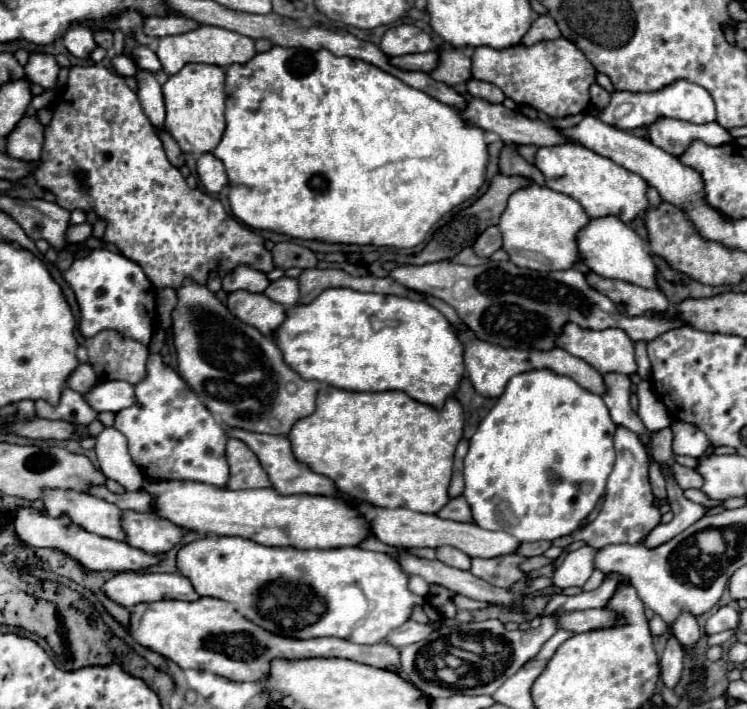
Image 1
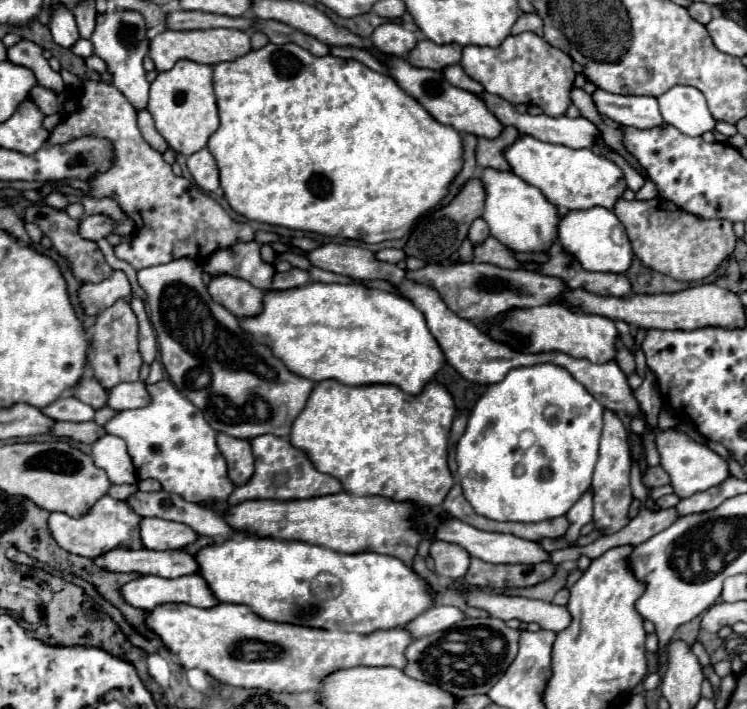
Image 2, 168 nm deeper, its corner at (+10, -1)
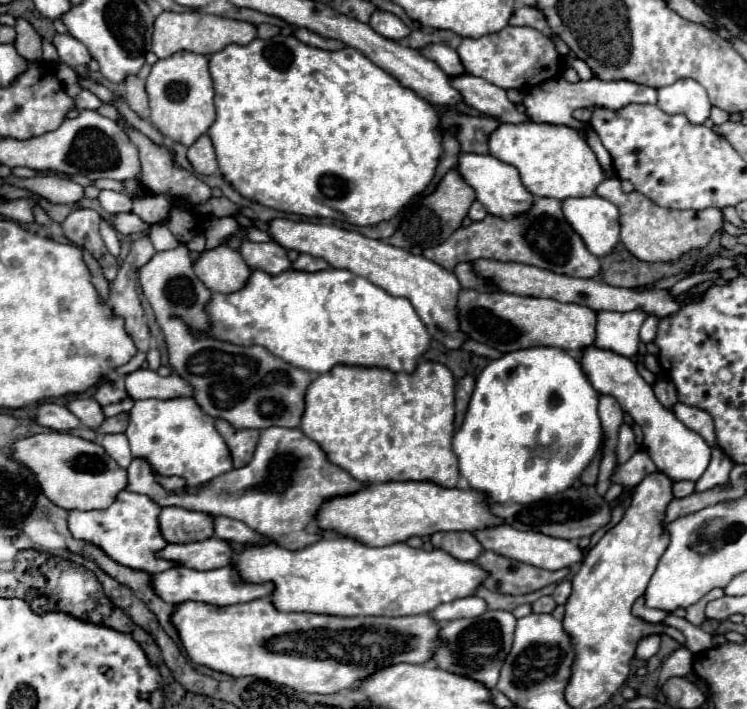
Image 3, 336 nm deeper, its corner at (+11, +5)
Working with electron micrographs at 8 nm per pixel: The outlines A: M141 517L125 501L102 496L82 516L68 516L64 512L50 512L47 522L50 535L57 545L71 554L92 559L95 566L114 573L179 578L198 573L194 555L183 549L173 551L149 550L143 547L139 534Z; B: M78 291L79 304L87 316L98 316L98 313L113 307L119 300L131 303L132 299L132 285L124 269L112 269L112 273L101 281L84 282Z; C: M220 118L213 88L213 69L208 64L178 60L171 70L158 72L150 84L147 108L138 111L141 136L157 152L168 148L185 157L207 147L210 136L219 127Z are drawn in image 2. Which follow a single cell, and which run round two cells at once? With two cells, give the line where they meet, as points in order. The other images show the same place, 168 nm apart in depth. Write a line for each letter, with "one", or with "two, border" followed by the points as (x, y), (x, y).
A: two, border (143, 548), (112, 547), (91, 558)
B: one
C: two, border (145, 109), (150, 113), (156, 130), (169, 147)

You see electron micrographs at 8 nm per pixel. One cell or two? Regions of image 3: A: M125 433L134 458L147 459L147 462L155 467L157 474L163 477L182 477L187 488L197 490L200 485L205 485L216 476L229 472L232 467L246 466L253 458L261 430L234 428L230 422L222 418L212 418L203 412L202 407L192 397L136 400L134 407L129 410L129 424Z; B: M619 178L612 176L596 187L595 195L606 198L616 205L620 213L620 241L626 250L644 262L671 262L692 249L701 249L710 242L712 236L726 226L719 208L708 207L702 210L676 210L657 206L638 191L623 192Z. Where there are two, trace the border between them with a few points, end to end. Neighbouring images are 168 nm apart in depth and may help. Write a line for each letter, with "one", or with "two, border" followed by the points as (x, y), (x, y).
A: two, border (215, 418), (213, 424), (219, 435), (226, 442), (233, 466)
B: one

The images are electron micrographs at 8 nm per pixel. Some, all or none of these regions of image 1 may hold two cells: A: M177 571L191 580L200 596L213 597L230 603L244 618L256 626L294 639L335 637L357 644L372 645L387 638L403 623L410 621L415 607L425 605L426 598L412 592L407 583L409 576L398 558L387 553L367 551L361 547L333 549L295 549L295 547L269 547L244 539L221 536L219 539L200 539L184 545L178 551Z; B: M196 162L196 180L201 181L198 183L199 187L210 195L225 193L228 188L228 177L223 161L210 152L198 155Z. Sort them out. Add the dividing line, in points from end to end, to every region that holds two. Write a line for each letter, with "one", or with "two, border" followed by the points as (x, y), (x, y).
A: one
B: one

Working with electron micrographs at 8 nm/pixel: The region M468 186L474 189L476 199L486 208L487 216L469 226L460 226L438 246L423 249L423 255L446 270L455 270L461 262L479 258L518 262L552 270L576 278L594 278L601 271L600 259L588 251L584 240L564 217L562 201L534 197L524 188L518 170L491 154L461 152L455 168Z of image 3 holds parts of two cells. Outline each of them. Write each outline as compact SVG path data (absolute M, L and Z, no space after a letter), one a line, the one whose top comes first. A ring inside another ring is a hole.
M461 152L455 169L458 170L464 182L474 189L476 199L483 204L487 213L504 219L514 218L529 210L534 203L535 197L524 188L518 170L489 153L483 155Z
M535 197L534 203L529 207L529 210L514 216L514 218L504 219L487 213L483 220L479 220L479 222L472 221L469 226L462 227L461 225L448 240L438 244L438 246L423 250L423 255L426 258L440 264L446 270L452 271L461 262L471 262L479 258L538 266L538 268L552 270L555 274L566 274L576 278L594 278L601 271L600 259L588 251L584 240L564 217L562 201L547 197Z

